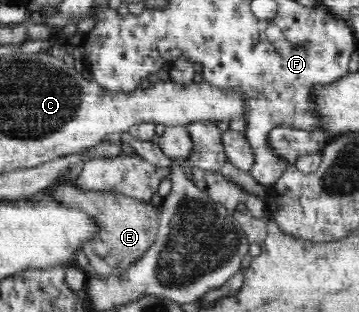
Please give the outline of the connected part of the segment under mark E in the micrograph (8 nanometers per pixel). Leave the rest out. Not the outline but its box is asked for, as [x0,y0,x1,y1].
[52,179,160,275]

